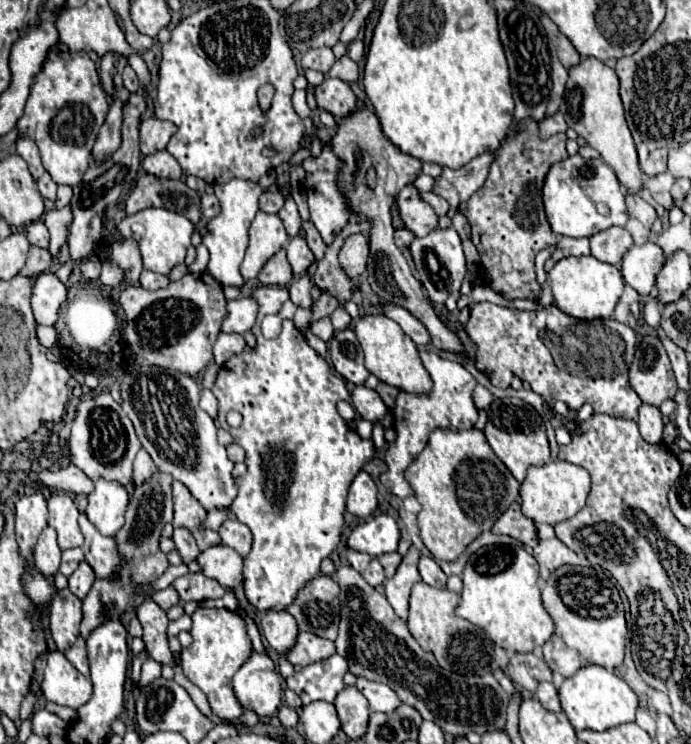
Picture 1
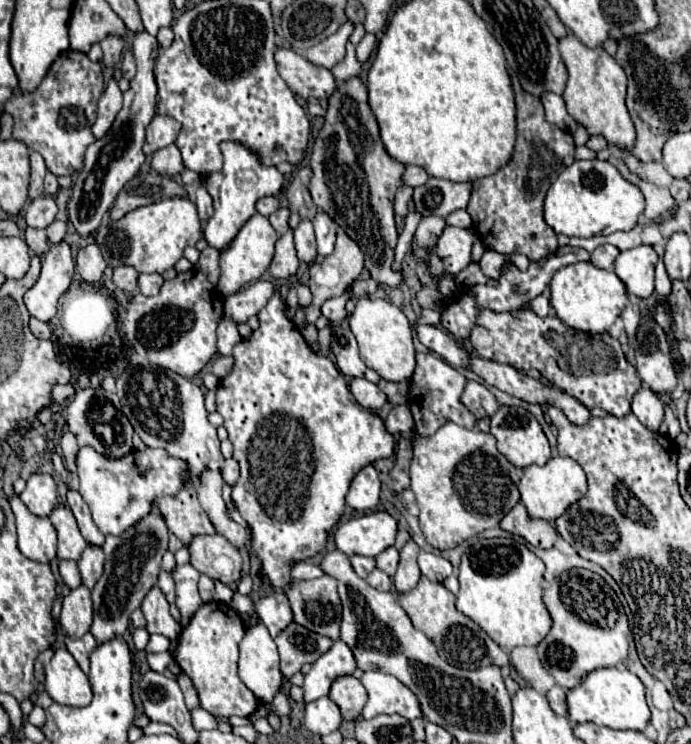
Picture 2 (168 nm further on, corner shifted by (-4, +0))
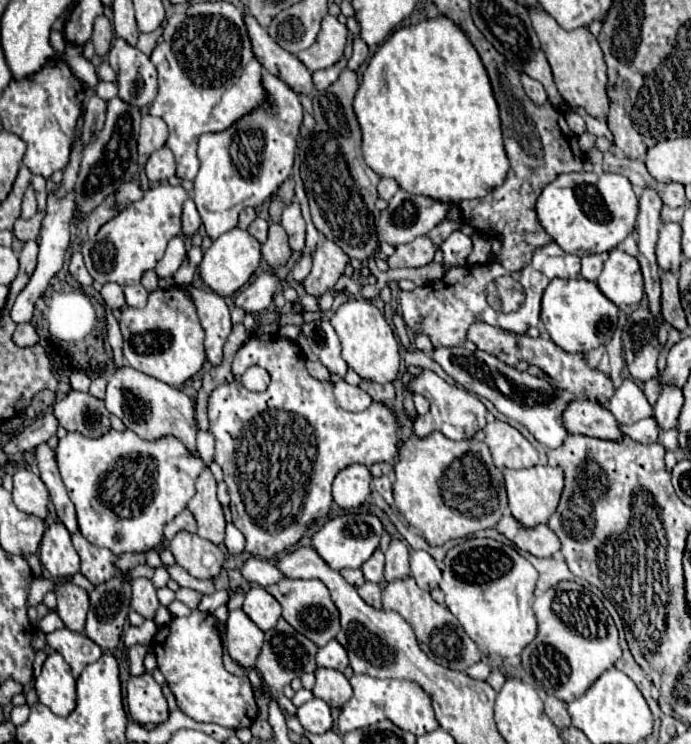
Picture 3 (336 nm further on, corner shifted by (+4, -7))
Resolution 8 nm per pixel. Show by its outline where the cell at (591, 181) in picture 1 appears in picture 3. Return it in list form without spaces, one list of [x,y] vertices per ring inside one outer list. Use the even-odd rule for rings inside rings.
[[[566,173],[556,177],[538,197],[538,221],[566,253],[584,257],[616,249],[636,225],[638,195],[630,181],[616,173]]]

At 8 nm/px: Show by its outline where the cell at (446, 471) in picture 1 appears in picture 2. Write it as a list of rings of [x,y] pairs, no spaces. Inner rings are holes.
[[[446,422],[438,428],[436,434],[422,438],[416,434],[412,436],[414,444],[414,458],[410,464],[410,478],[412,478],[412,492],[416,494],[418,508],[420,508],[420,528],[424,538],[430,546],[438,550],[450,550],[462,544],[464,540],[480,534],[486,528],[494,528],[500,520],[520,502],[518,470],[498,452],[496,438],[492,434],[480,430],[468,430],[454,422]]]

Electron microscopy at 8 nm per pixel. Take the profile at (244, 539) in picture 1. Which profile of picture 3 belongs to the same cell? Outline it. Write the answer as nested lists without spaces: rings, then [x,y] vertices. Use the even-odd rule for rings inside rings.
[[[206,467],[196,481],[196,495],[190,499],[188,509],[192,511],[198,523],[198,535],[216,545],[224,543],[224,513],[222,505],[216,499],[216,479]]]

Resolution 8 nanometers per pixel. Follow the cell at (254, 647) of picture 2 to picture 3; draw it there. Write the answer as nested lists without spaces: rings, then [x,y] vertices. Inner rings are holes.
[[[234,609],[228,613],[226,621],[226,641],[230,657],[240,667],[254,667],[256,657],[262,649],[264,633],[242,609]]]

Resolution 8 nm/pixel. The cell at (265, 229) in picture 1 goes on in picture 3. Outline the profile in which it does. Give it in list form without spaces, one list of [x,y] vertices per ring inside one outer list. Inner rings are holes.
[[[234,227],[232,231],[220,235],[212,243],[212,247],[202,257],[198,271],[200,271],[200,279],[204,285],[208,285],[214,293],[218,293],[222,297],[230,297],[244,283],[248,283],[248,279],[252,277],[252,273],[256,271],[258,265],[260,265],[260,243],[248,231]]]

